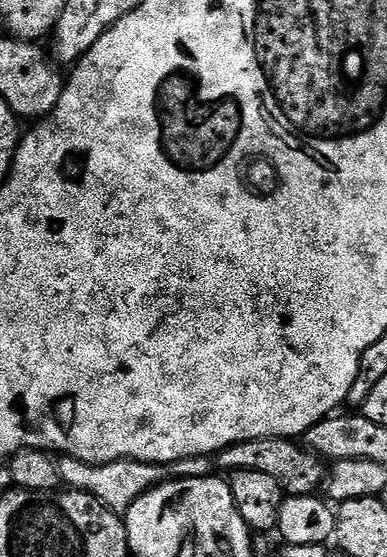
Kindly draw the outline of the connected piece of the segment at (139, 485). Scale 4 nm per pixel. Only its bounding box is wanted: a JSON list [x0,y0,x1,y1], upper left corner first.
[59,456,217,515]

